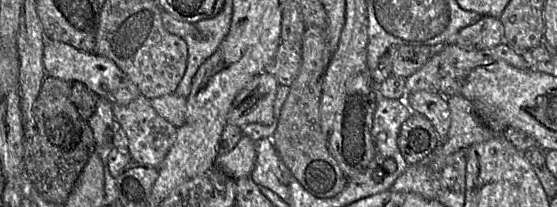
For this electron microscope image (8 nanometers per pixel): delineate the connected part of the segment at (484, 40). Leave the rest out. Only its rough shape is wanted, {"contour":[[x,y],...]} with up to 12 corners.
{"contour":[[483,16],[454,42],[482,50],[504,41],[498,18]]}

